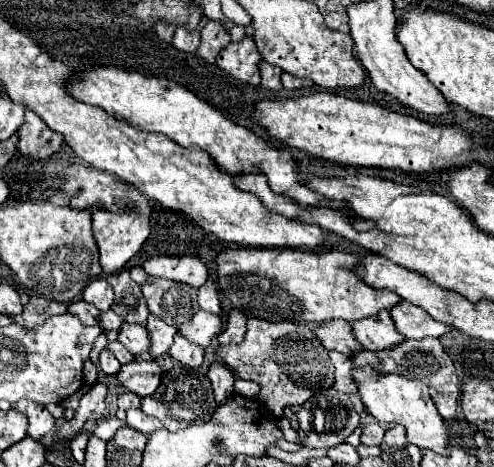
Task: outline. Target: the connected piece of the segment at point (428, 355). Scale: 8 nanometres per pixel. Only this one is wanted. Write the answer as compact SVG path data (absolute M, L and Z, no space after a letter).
M423 338L423 340L405 340L403 344L391 348L391 350L383 350L383 352L361 352L353 358L353 364L357 366L365 366L365 364L373 364L377 366L383 374L401 374L405 378L413 376L417 380L423 382L423 378L427 378L427 386L429 386L429 394L439 410L439 414L445 420L451 420L457 414L457 406L459 406L459 378L457 378L457 368L453 364L453 360L449 358L449 354L443 350L441 342L437 338Z

